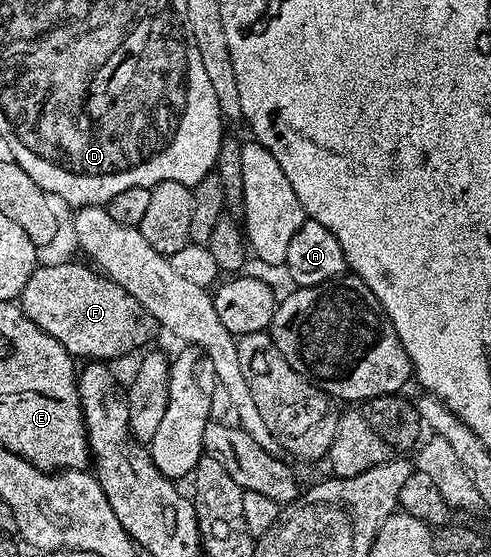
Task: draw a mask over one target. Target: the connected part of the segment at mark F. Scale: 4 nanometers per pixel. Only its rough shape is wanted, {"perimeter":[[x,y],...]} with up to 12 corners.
{"perimeter":[[37,266],[19,307],[74,357],[147,348],[156,318],[113,279]]}

